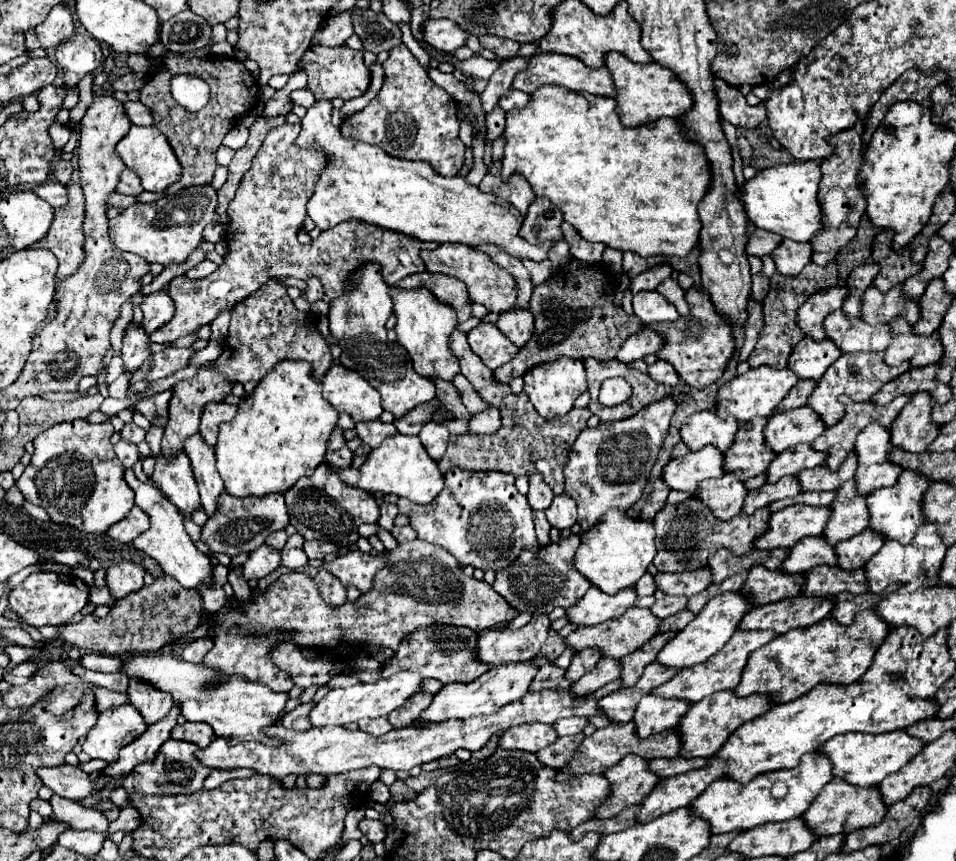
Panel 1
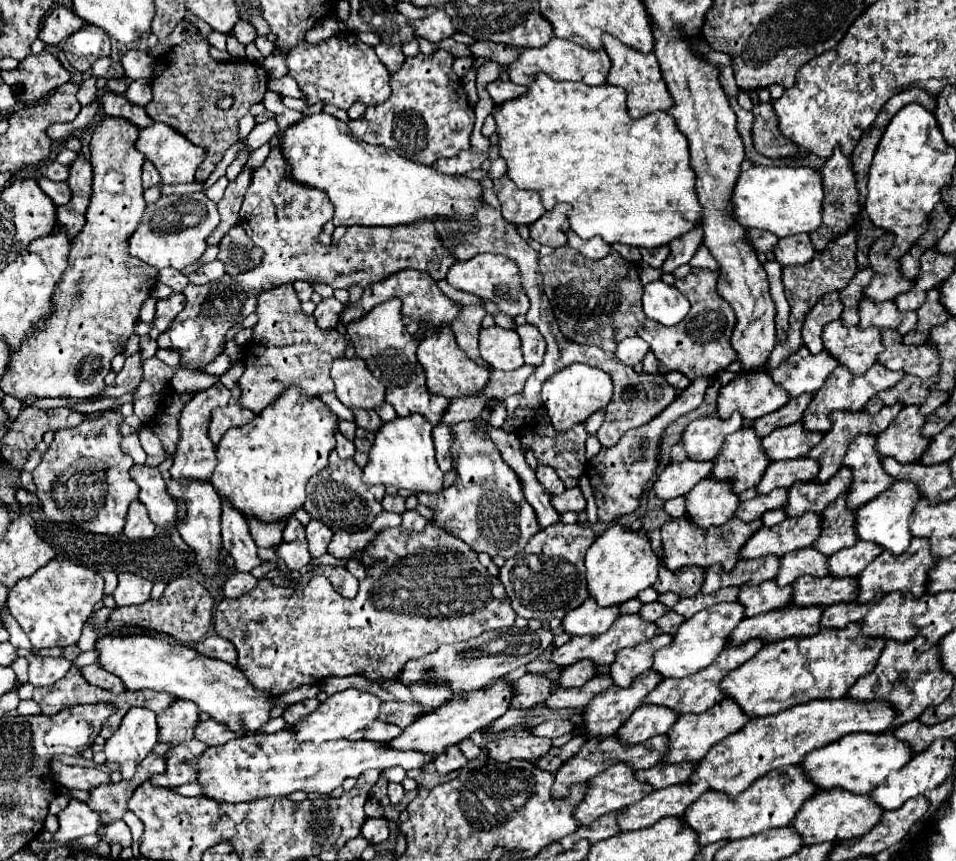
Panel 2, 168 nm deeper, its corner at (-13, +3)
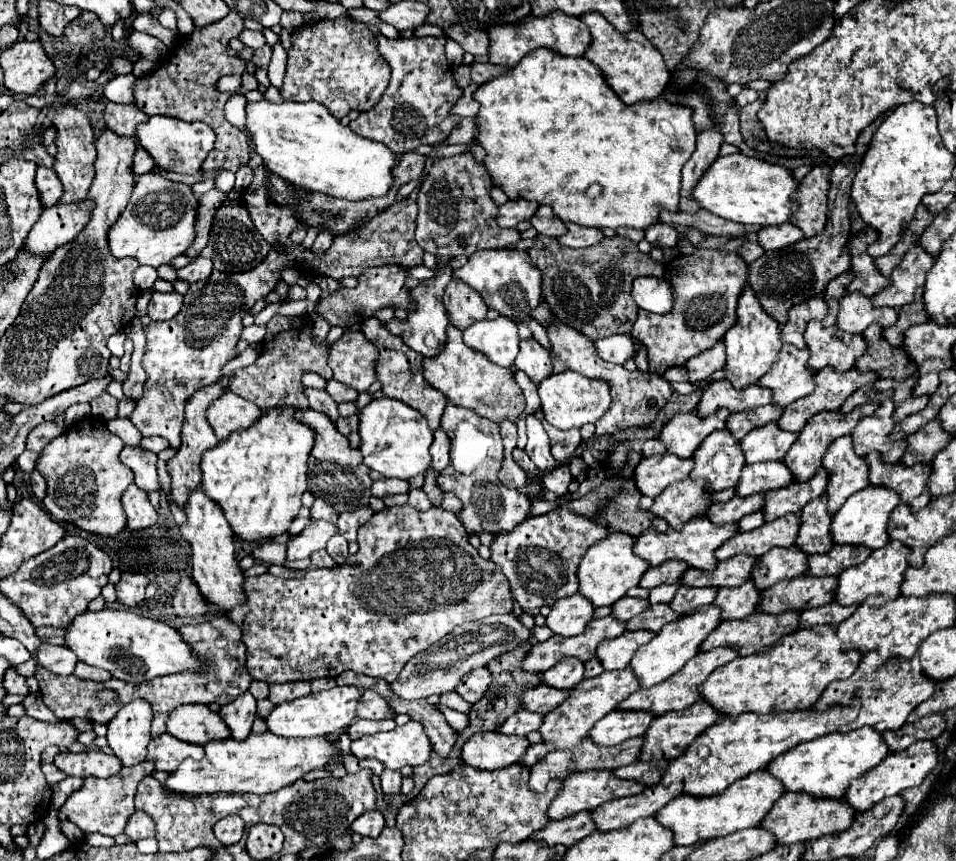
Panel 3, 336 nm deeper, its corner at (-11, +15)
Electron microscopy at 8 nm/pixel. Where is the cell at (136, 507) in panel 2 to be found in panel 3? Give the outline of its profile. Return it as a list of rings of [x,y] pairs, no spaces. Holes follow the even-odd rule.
[[[131,483],[123,493],[123,507],[127,513],[127,527],[129,529],[147,529],[157,521],[157,511],[149,503],[147,493],[137,489],[135,483]]]

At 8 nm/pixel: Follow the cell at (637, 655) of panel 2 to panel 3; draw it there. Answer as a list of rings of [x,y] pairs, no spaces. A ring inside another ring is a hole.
[[[639,629],[639,631],[625,631],[623,635],[615,637],[615,639],[607,639],[603,643],[599,643],[599,649],[597,649],[597,659],[601,661],[601,665],[607,669],[607,671],[615,671],[615,669],[625,669],[635,651],[649,643],[651,639],[655,637],[653,631],[647,631],[647,629]]]

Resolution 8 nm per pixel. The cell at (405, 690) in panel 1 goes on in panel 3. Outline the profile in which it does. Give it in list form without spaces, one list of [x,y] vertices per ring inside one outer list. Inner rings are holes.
[[[337,685],[333,689],[311,693],[307,697],[277,705],[265,721],[267,721],[269,731],[275,735],[281,735],[281,737],[329,735],[329,733],[335,733],[335,731],[351,725],[351,721],[355,719],[355,713],[357,713],[359,697],[361,697],[361,691],[355,685],[343,685],[343,687]]]

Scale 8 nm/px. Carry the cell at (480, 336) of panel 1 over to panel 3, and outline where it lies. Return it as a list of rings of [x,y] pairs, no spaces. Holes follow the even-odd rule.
[[[499,315],[493,321],[483,319],[467,327],[463,331],[463,341],[465,345],[485,353],[489,361],[501,367],[509,367],[519,353],[521,339],[517,335],[517,325],[513,325],[507,317]]]

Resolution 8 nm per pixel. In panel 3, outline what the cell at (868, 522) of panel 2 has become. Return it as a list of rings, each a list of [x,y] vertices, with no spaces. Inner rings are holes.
[[[869,485],[867,489],[857,491],[855,495],[851,495],[843,507],[833,515],[833,523],[831,523],[831,535],[835,543],[849,543],[849,545],[865,545],[869,549],[879,549],[885,547],[891,539],[887,533],[887,525],[889,525],[889,517],[893,513],[893,509],[901,503],[899,493],[895,493],[891,487],[885,485]]]

